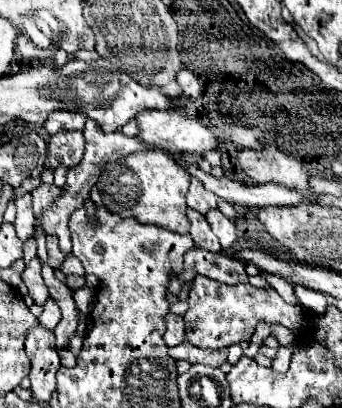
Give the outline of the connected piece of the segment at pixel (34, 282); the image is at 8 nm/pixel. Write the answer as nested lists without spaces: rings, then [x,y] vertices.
[[[32,258],[32,260],[26,264],[24,272],[22,272],[22,280],[24,280],[26,288],[28,288],[28,294],[32,296],[32,300],[34,300],[36,304],[44,304],[46,298],[48,298],[48,288],[46,288],[46,284],[44,284],[44,280],[42,280],[40,266],[42,266],[40,260],[38,260],[38,258]]]

